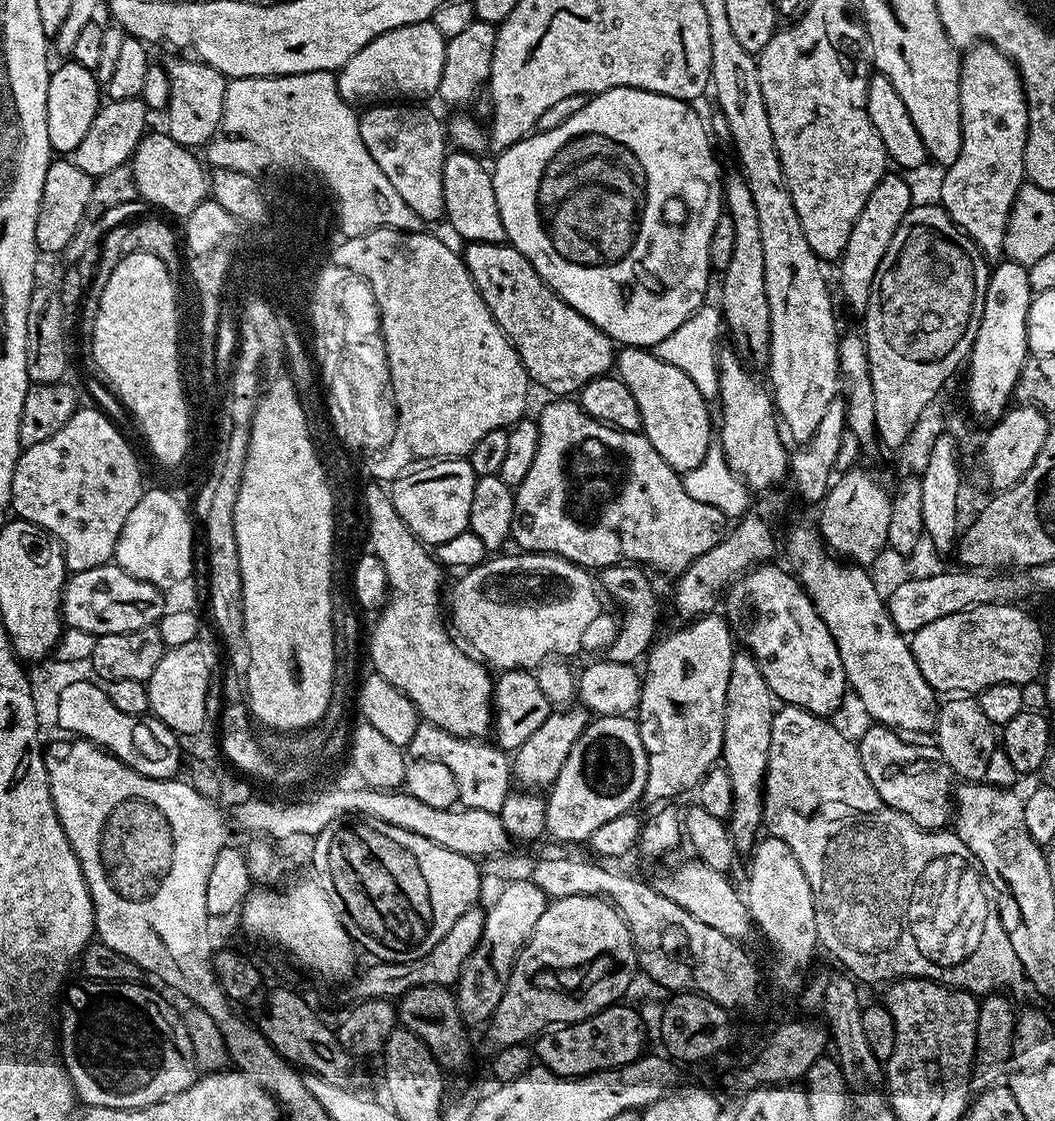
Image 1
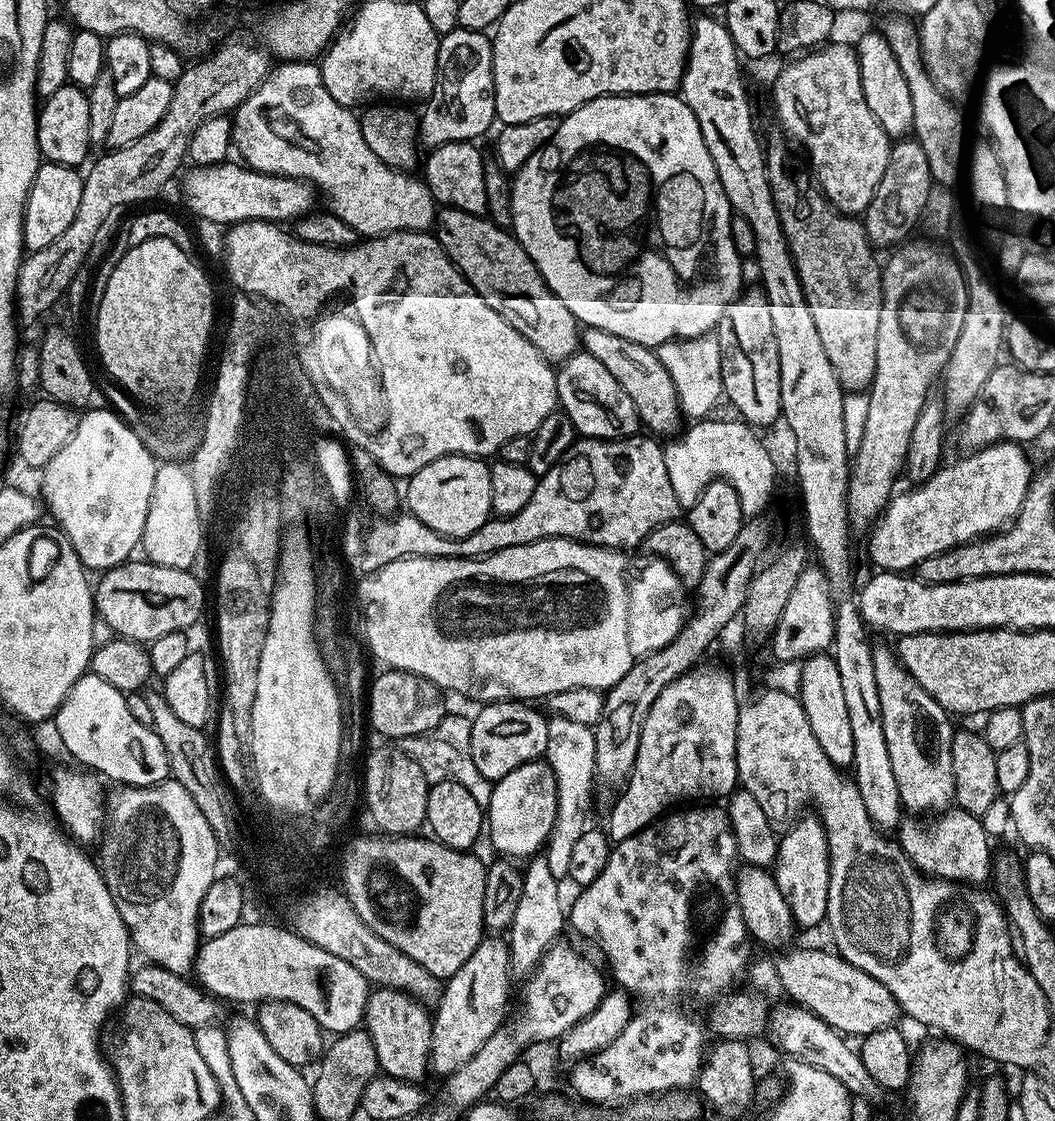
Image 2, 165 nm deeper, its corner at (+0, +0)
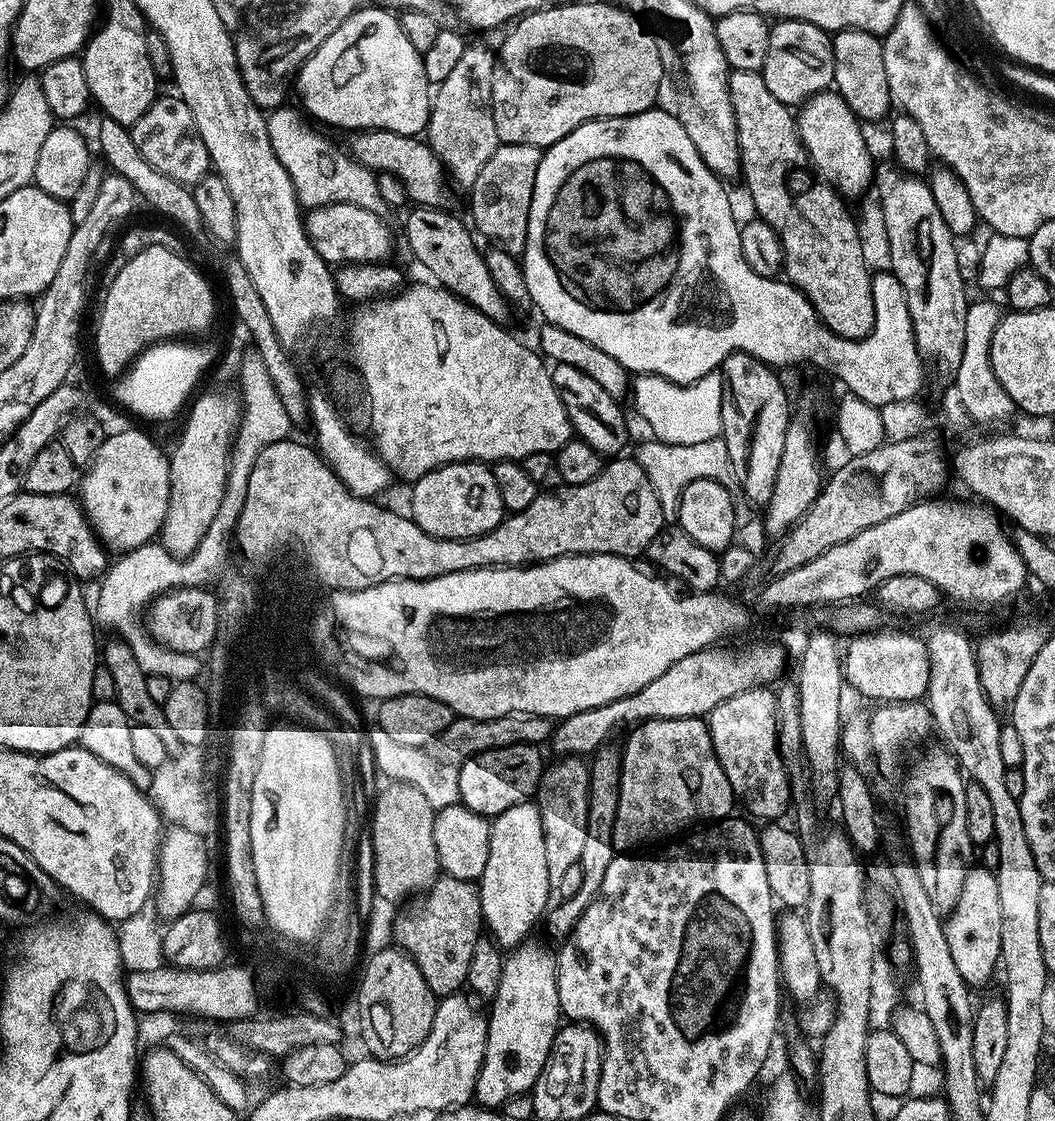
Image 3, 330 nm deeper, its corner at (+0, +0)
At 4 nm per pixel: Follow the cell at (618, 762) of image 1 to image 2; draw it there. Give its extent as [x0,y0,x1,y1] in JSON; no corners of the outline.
[506,853,566,980]

